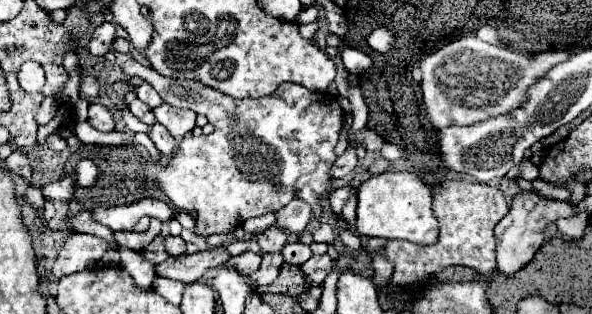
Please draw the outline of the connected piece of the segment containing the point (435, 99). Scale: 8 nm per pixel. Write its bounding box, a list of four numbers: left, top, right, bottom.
[420,35,570,129]

